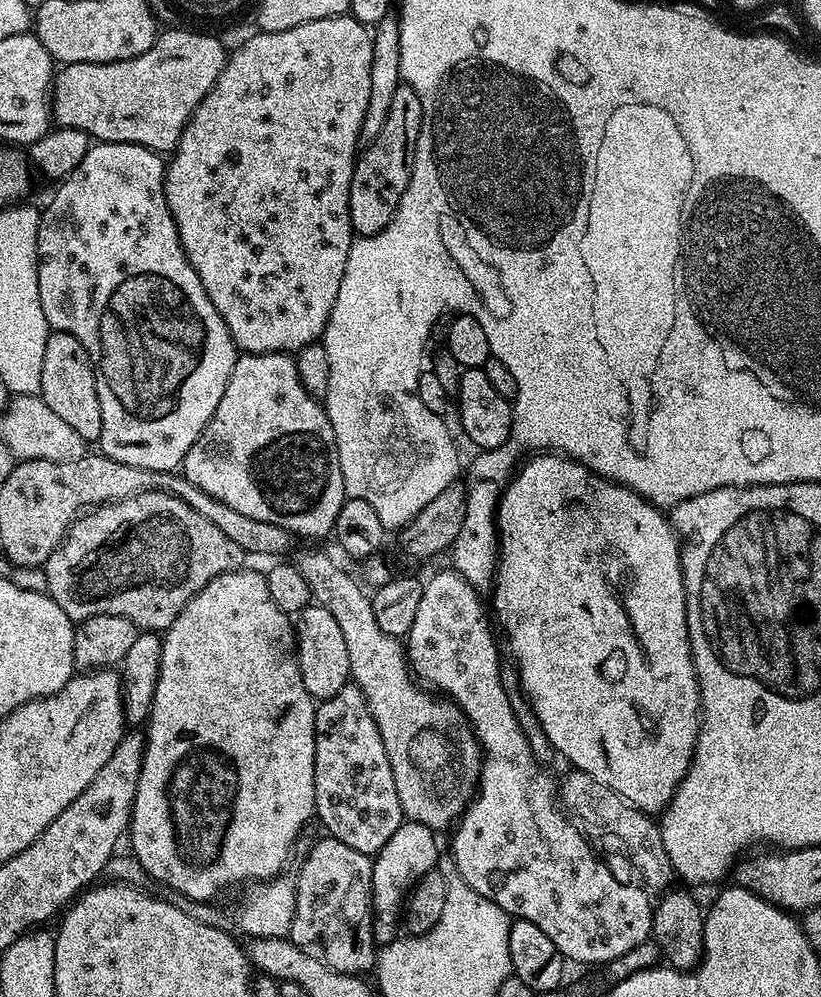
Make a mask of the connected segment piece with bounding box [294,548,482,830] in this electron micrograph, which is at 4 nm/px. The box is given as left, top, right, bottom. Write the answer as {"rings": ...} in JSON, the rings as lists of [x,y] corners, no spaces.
{"rings":[[[312,548],[298,552],[294,556],[298,574],[306,578],[306,586],[310,586],[315,603],[334,614],[346,638],[350,680],[359,686],[362,694],[366,694],[366,706],[370,706],[374,726],[378,726],[378,734],[382,734],[382,746],[386,746],[386,758],[390,758],[390,771],[394,774],[394,790],[398,790],[398,802],[402,802],[405,817],[433,830],[451,829],[463,816],[464,809],[472,803],[482,771],[480,742],[465,718],[464,711],[453,700],[422,690],[409,669],[405,645],[397,637],[382,634],[382,630],[378,630],[371,595],[356,585],[355,578],[330,553],[315,552]]]}

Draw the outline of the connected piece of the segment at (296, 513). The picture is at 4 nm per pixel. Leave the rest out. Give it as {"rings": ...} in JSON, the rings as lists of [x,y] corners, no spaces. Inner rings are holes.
{"rings":[[[283,352],[237,355],[230,382],[226,382],[226,394],[222,394],[218,410],[190,446],[182,474],[218,502],[226,502],[226,506],[261,522],[274,522],[274,526],[282,526],[297,537],[328,536],[346,499],[328,411],[304,389],[295,359]]]}

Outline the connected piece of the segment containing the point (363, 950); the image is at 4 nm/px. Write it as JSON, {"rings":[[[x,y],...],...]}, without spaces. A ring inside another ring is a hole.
{"rings":[[[325,835],[304,856],[300,864],[300,873],[295,873],[297,905],[290,939],[310,958],[318,958],[330,970],[368,974],[376,967],[378,945],[372,933],[372,863],[373,857],[338,842],[334,837]]]}

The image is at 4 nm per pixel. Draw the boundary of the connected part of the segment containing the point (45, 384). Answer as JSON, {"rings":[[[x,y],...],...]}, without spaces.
{"rings":[[[49,331],[46,354],[42,354],[42,386],[39,397],[85,442],[99,441],[102,434],[102,406],[98,402],[94,366],[90,362],[90,354],[86,354],[86,346],[82,346],[74,334]]]}

